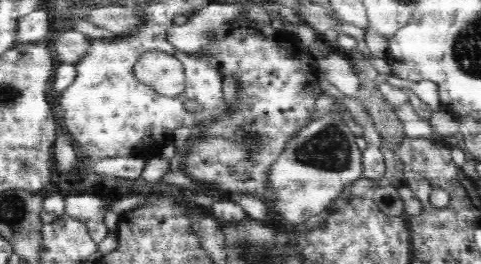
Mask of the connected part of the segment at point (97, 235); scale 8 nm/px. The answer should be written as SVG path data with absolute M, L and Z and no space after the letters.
M95 193L71 194L65 198L64 215L81 220L90 233L90 238L99 245L109 234L104 216L109 210L106 202Z

